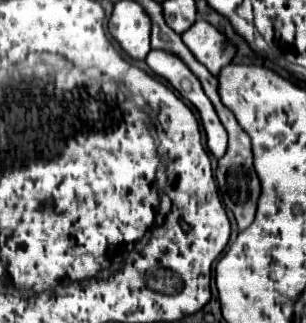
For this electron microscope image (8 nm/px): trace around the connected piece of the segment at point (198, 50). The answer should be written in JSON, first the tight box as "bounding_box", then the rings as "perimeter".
{"bounding_box":[182,19,234,75],"perimeter":[[[202,19],[182,33],[182,41],[212,75],[216,75],[234,57],[234,47],[226,41],[226,37]]]}

